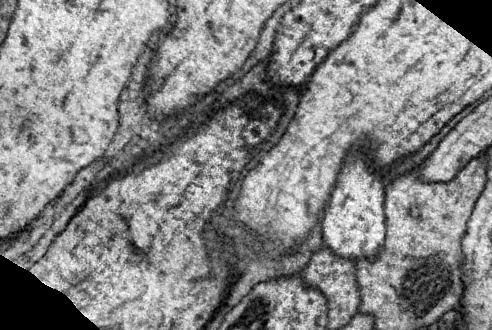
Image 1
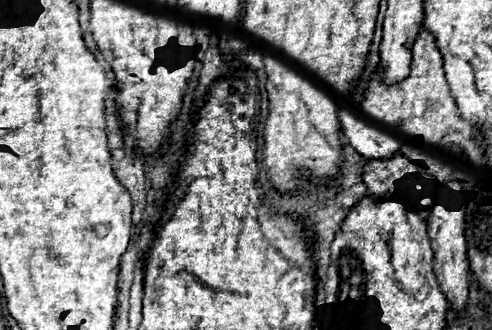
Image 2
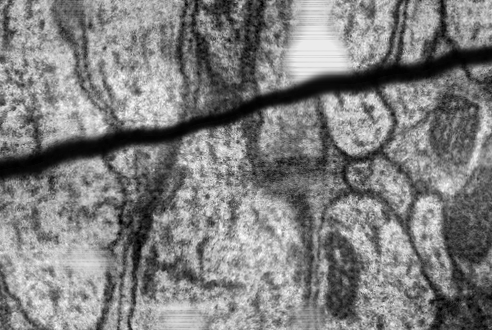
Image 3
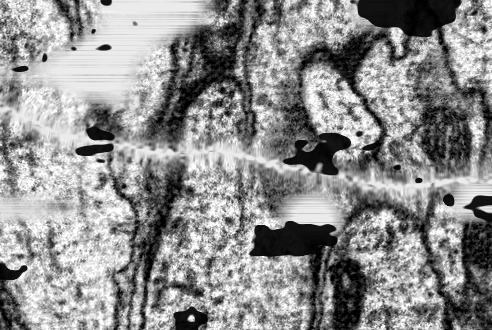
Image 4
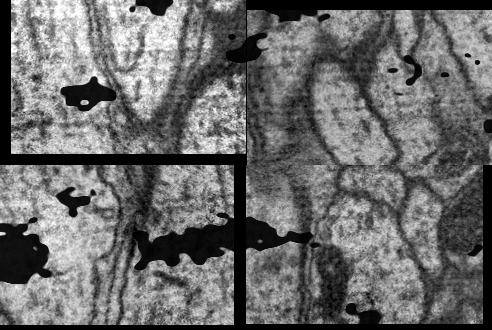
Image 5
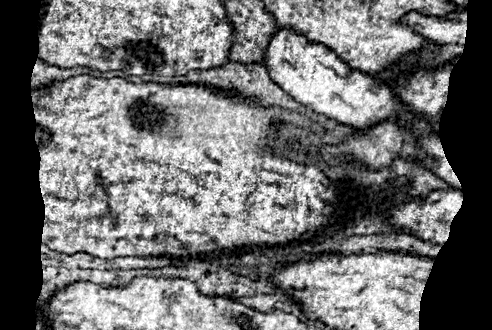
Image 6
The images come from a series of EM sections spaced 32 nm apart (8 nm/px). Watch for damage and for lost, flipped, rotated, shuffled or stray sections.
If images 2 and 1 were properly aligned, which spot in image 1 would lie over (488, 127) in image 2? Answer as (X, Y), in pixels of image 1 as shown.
(480, 271)

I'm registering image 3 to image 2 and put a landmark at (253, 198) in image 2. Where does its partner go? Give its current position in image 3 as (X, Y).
(246, 188)

